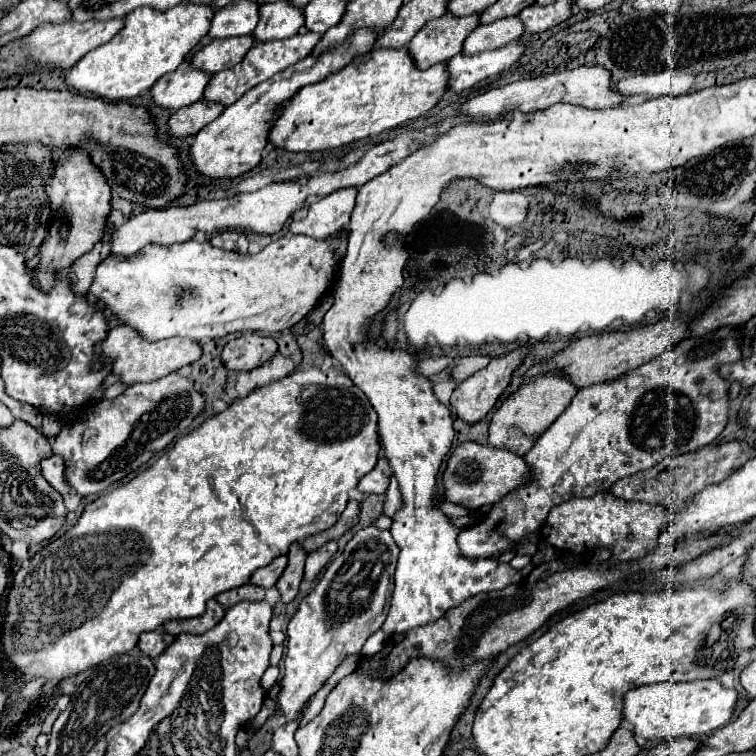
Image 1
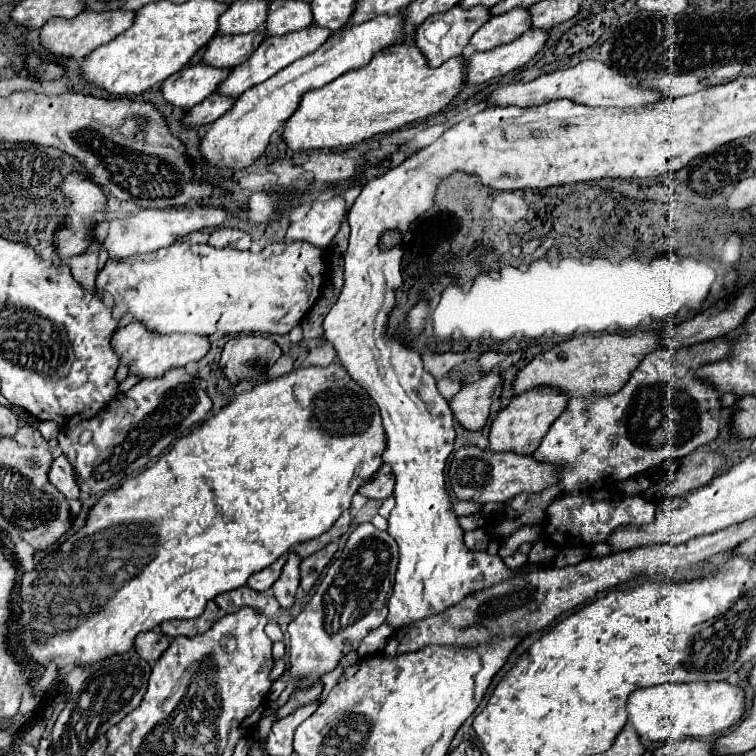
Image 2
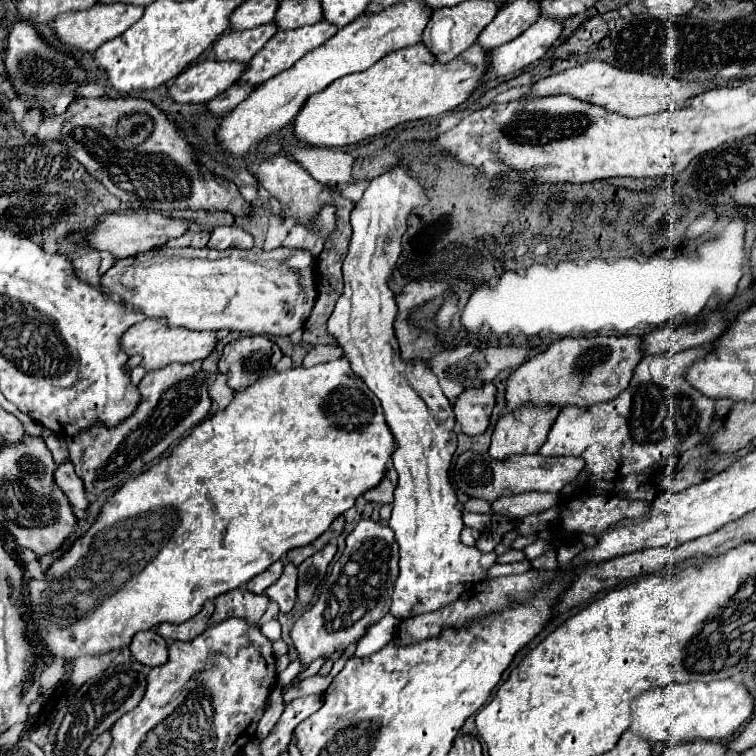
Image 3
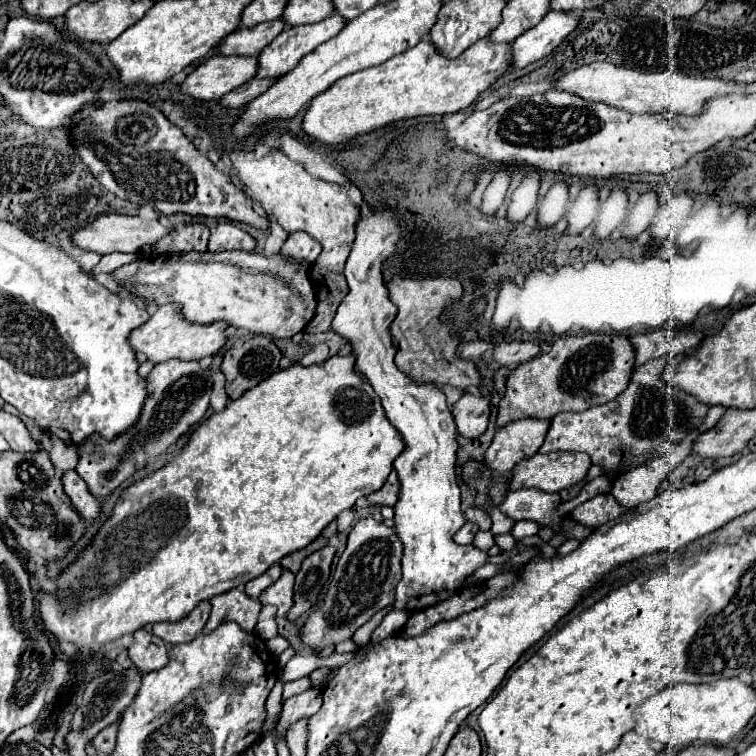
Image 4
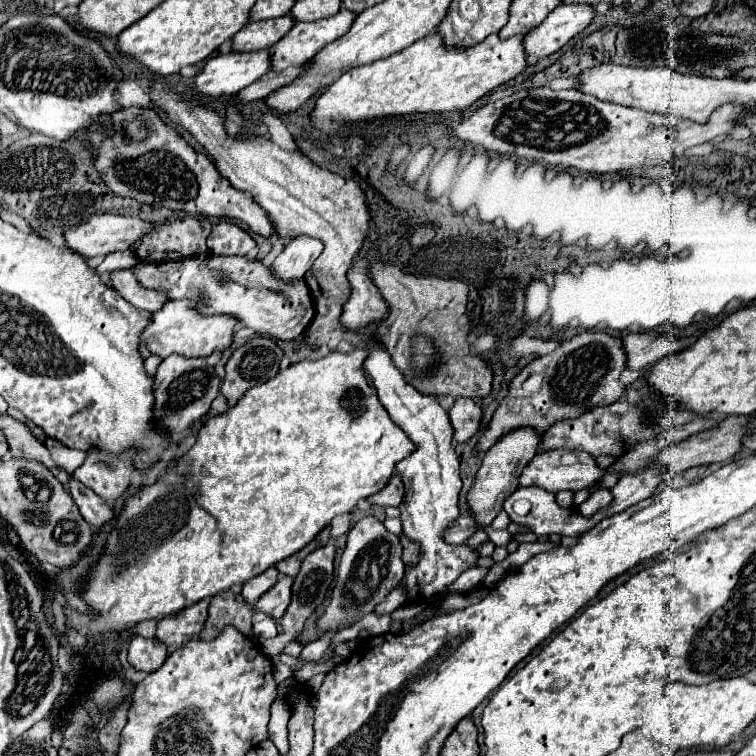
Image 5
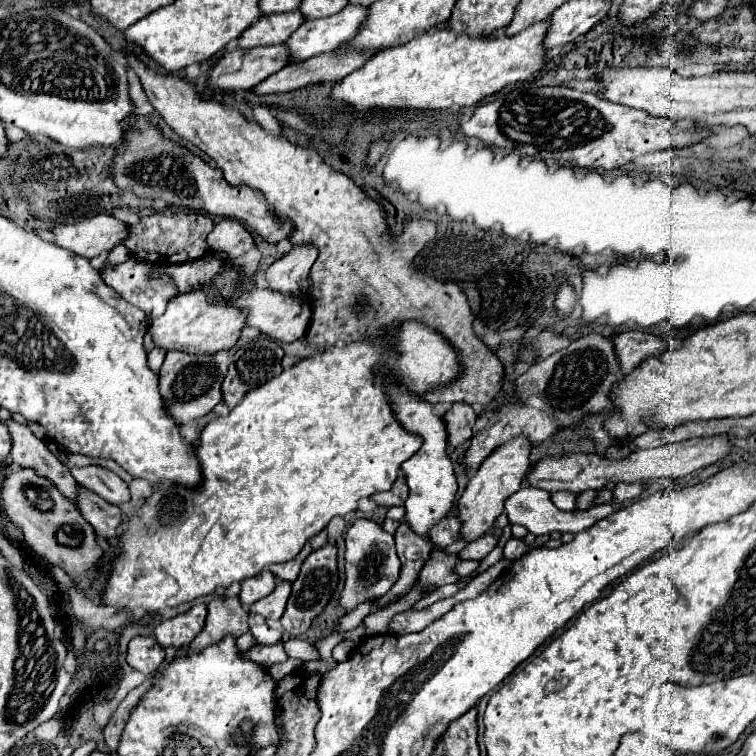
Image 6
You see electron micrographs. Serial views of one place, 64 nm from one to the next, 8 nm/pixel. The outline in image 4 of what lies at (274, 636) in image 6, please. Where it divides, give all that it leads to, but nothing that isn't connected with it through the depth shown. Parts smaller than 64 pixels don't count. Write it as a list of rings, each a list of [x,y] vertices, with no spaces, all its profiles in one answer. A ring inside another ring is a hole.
[[[274,618],[270,620],[264,620],[264,622],[258,622],[256,630],[254,630],[262,640],[270,640],[270,638],[276,638],[278,636],[278,624]]]

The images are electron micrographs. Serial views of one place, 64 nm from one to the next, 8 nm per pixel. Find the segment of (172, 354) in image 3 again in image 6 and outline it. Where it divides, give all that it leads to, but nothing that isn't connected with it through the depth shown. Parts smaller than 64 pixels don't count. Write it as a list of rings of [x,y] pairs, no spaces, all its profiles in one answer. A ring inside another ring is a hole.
[[[188,292],[168,302],[166,312],[150,322],[150,336],[154,346],[164,350],[180,350],[188,354],[214,354],[218,350],[230,350],[240,330],[244,328],[244,312],[232,308],[224,300],[208,302],[206,292]]]

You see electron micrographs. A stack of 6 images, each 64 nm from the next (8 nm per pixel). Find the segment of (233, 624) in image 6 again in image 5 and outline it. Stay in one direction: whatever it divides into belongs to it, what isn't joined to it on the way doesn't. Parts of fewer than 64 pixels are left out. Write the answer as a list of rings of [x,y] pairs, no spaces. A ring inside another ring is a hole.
[[[220,592],[218,596],[212,598],[210,602],[210,616],[206,620],[204,630],[200,632],[202,640],[212,640],[218,636],[218,632],[226,626],[232,624],[236,626],[242,634],[252,634],[252,616],[254,616],[254,606],[244,602],[240,594],[234,592]]]

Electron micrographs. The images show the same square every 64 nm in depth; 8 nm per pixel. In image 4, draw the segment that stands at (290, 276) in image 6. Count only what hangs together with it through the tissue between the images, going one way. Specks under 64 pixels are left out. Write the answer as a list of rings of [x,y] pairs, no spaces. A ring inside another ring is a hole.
[[[292,232],[280,252],[284,256],[292,256],[296,260],[304,260],[304,262],[312,264],[318,258],[318,254],[322,252],[322,246],[318,240],[314,240],[312,236],[304,234],[304,232]]]

